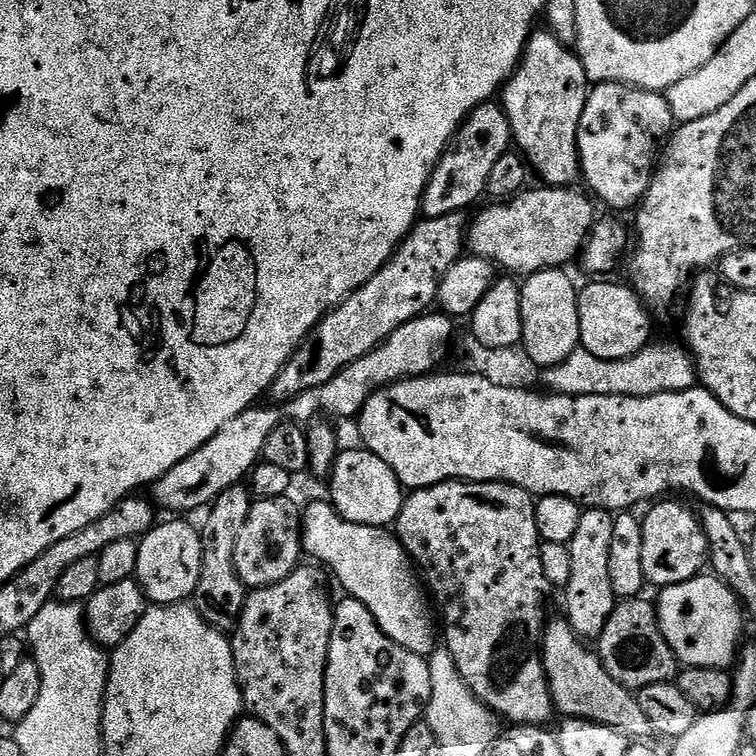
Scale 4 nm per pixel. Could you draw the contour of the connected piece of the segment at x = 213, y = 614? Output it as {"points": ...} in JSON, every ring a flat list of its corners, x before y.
{"points":[[241,482,222,490,207,509,208,517,200,528,202,542,202,574,198,574,198,586,190,601,196,613,214,628,228,630,240,618,244,605,246,585,238,578,234,566,234,546,238,543,238,534,246,523,246,514,250,514,254,497,247,483]]}

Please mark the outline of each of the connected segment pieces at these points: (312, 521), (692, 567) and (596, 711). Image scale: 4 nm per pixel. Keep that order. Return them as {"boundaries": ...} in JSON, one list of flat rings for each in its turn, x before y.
{"boundaries":[[[327,499,316,500,309,508,303,509,300,543,303,551,313,556,309,556,313,561,336,575,337,582,348,591,345,593,351,599,362,602,362,606,374,614,380,629,395,644,425,658,436,651,438,624,433,609,417,573,416,576,412,573,413,561,388,528,346,522]],[[664,498,653,503,643,520,642,570,645,581,656,584,657,589,692,580,701,575,709,563,708,542,697,513,672,500,675,499]],[[549,619,542,637,542,659,544,677,548,680,548,692,552,696,552,707,561,717,574,720,589,720,602,726,616,728,629,738,648,738,653,735,650,721,641,710,635,695,623,688,600,663,599,655,592,652,587,643,577,636,567,619]]]}

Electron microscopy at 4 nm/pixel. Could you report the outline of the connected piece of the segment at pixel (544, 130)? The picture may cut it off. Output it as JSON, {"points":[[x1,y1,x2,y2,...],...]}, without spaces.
{"points":[[547,30,533,31,523,48,516,71,508,77,503,89,502,107,512,132,512,144,530,165,531,171,541,176,548,186,566,188,581,179,580,154,576,151,576,130,590,91,590,81,579,56,569,45,558,42]]}

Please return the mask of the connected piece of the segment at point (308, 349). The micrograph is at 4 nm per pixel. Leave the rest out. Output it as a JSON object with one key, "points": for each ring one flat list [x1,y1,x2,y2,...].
{"points":[[464,212,446,214,442,218,420,218,412,225,411,232,396,246,395,252,388,261,365,281,364,285,351,292,343,302,336,305,332,311,325,313,315,327,304,337,298,347,292,352,282,370,274,378,270,387,270,396,280,406,287,405,289,400,302,394,306,390,314,390,326,382,330,382,344,368,349,368,358,358,370,354,401,324,410,322,418,316,423,316,429,311,428,307,436,304,436,294,440,279,454,261,460,259,466,248,466,216]]}

